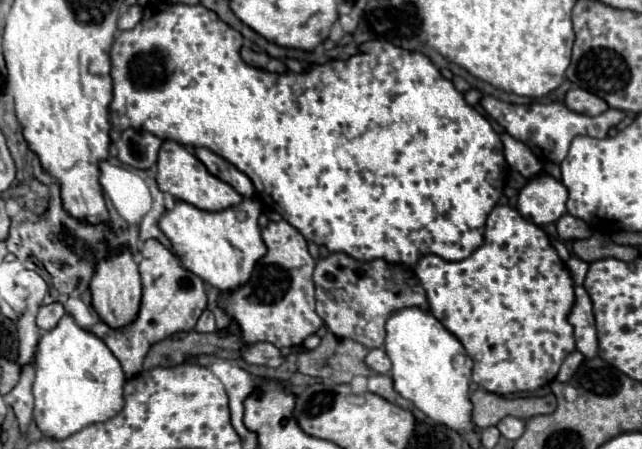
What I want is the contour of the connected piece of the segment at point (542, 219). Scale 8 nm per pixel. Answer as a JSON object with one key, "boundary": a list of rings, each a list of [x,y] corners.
{"boundary":[[[541,173],[519,191],[517,211],[525,219],[531,219],[535,225],[549,225],[565,215],[565,203],[567,189],[563,183],[555,181],[547,173]]]}

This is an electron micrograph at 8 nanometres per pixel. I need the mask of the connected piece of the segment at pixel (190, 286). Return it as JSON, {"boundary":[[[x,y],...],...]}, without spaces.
{"boundary":[[[149,239],[145,241],[141,257],[143,259],[139,263],[139,273],[143,279],[143,299],[141,299],[141,309],[137,313],[137,319],[121,329],[113,329],[105,323],[97,323],[89,327],[89,331],[99,335],[99,339],[103,339],[107,347],[113,351],[113,355],[121,361],[121,367],[127,379],[141,373],[143,359],[153,343],[177,331],[193,331],[197,319],[207,307],[203,279],[199,279],[197,275],[191,275],[167,247],[163,247],[155,239]]]}

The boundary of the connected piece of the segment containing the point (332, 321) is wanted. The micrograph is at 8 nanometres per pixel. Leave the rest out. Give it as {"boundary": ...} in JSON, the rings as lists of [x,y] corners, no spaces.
{"boundary":[[[345,253],[321,257],[313,271],[315,281],[315,311],[335,337],[353,339],[367,349],[377,349],[385,339],[385,321],[397,309],[423,307],[427,309],[425,291],[413,269],[383,259],[357,261]]]}

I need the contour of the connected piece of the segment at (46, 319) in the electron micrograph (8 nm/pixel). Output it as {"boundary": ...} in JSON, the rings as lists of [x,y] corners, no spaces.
{"boundary":[[[49,303],[49,305],[41,305],[39,313],[37,313],[37,325],[43,331],[49,331],[51,327],[55,327],[55,323],[63,317],[65,309],[61,303]]]}

